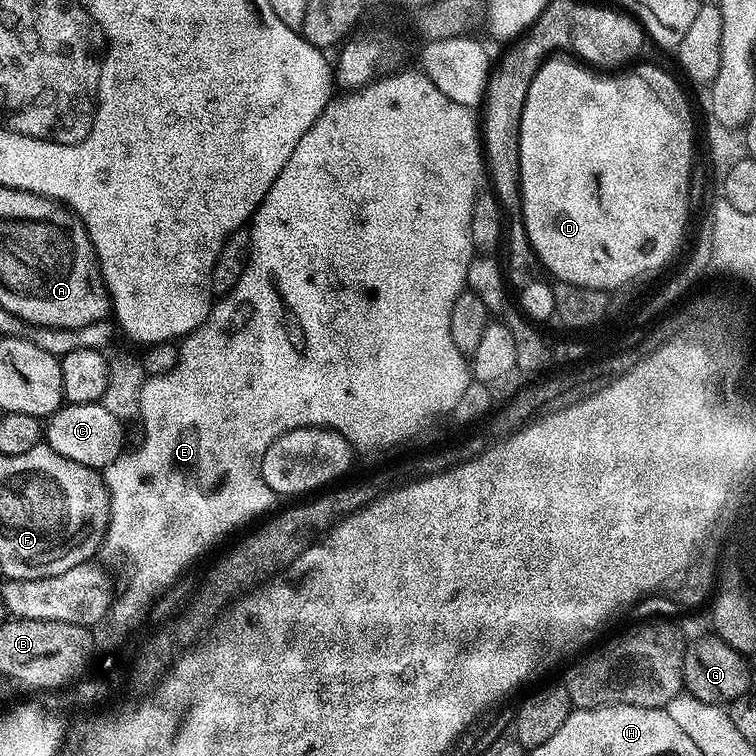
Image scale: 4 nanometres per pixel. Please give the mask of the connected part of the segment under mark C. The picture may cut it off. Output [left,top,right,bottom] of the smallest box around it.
[46,403,125,470]

